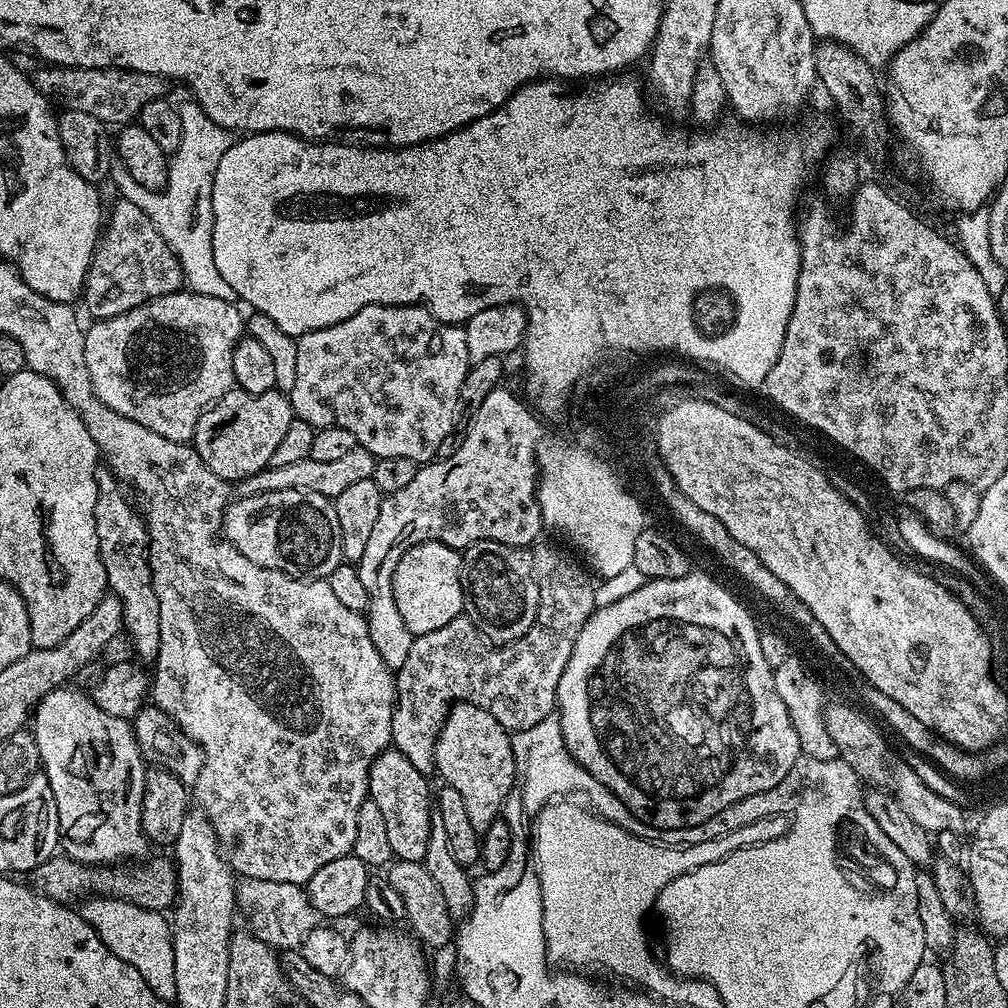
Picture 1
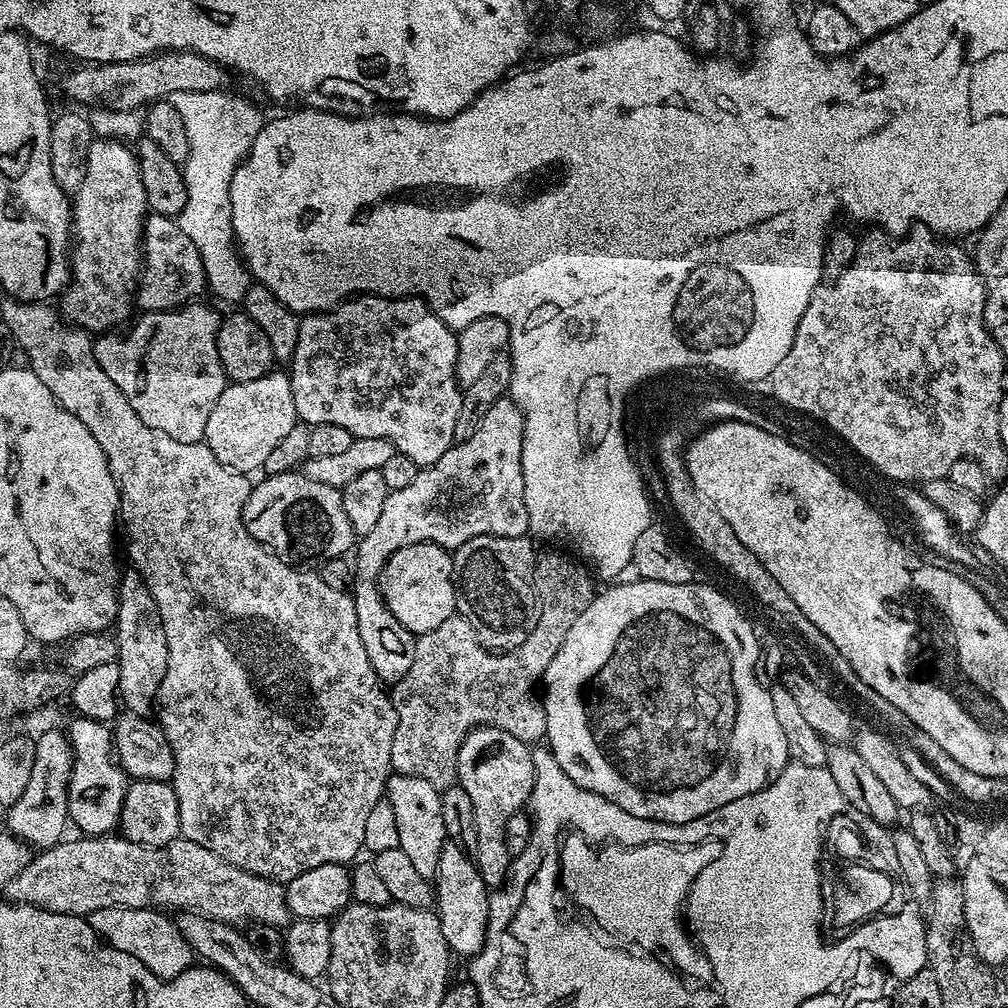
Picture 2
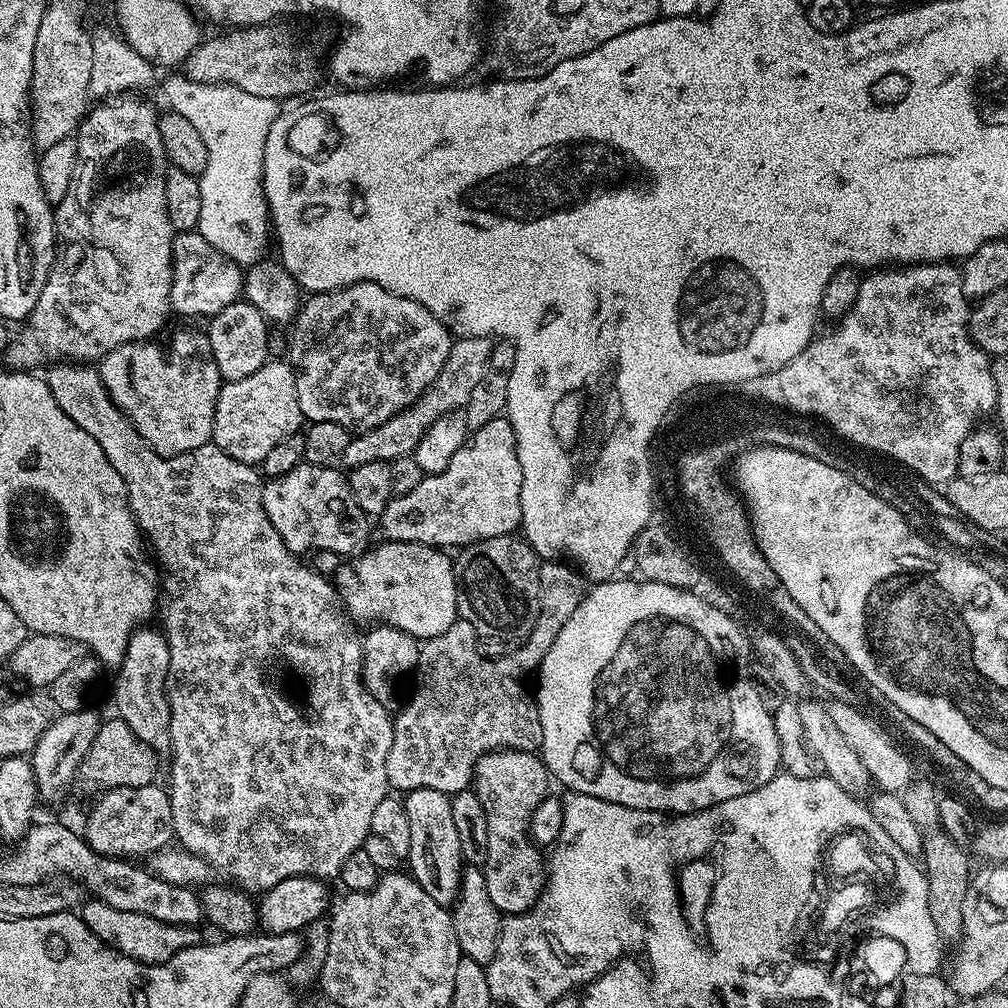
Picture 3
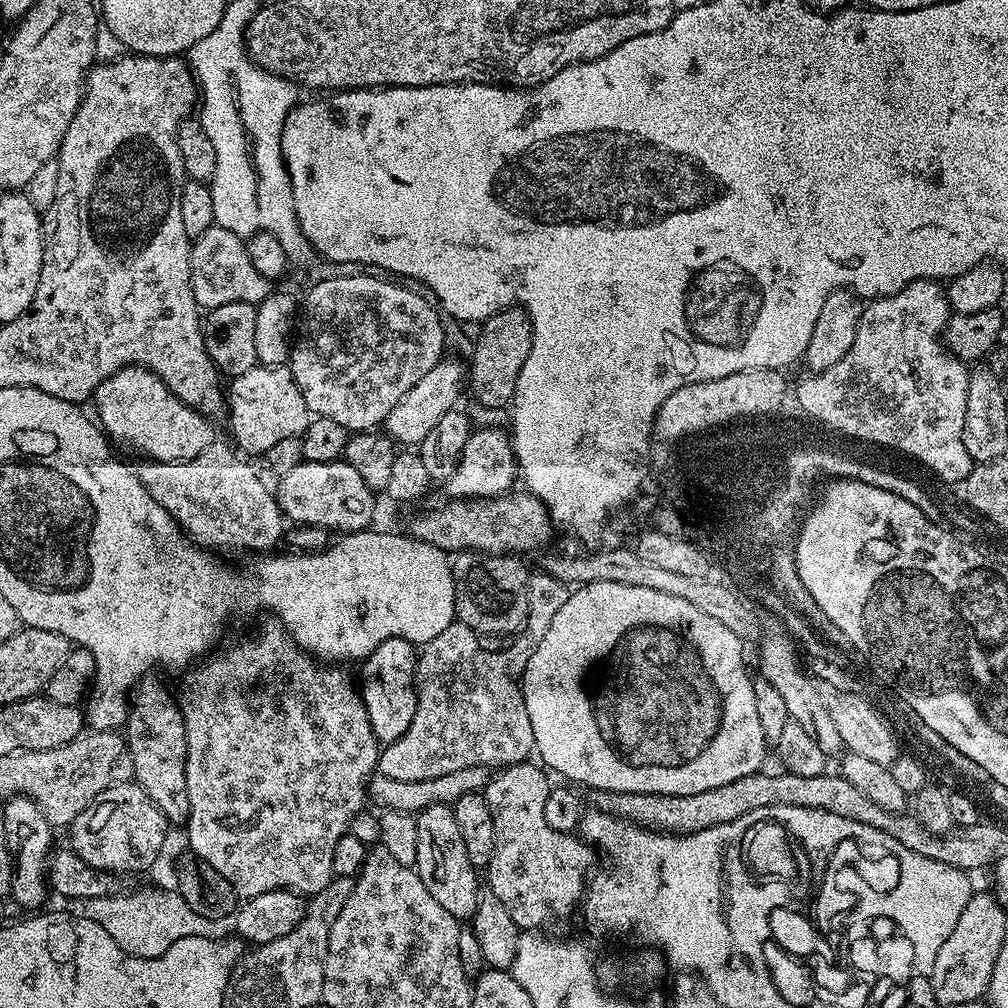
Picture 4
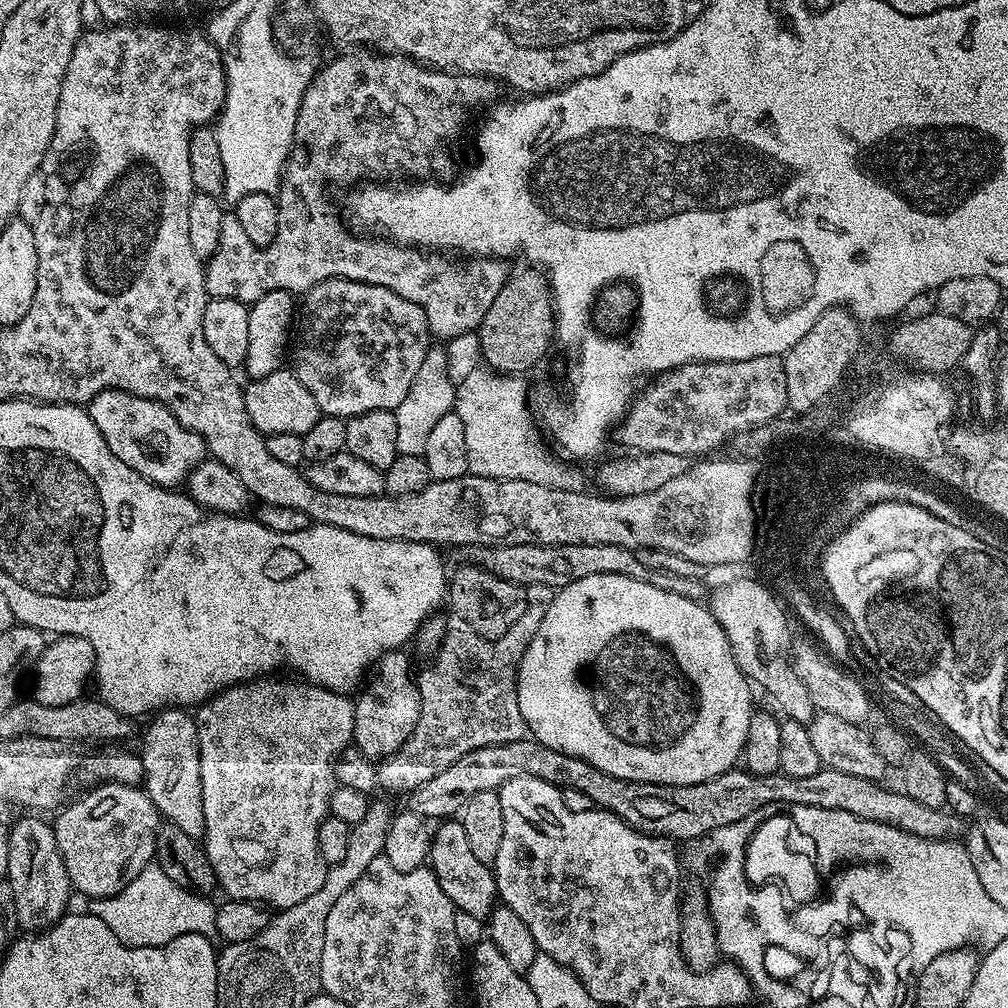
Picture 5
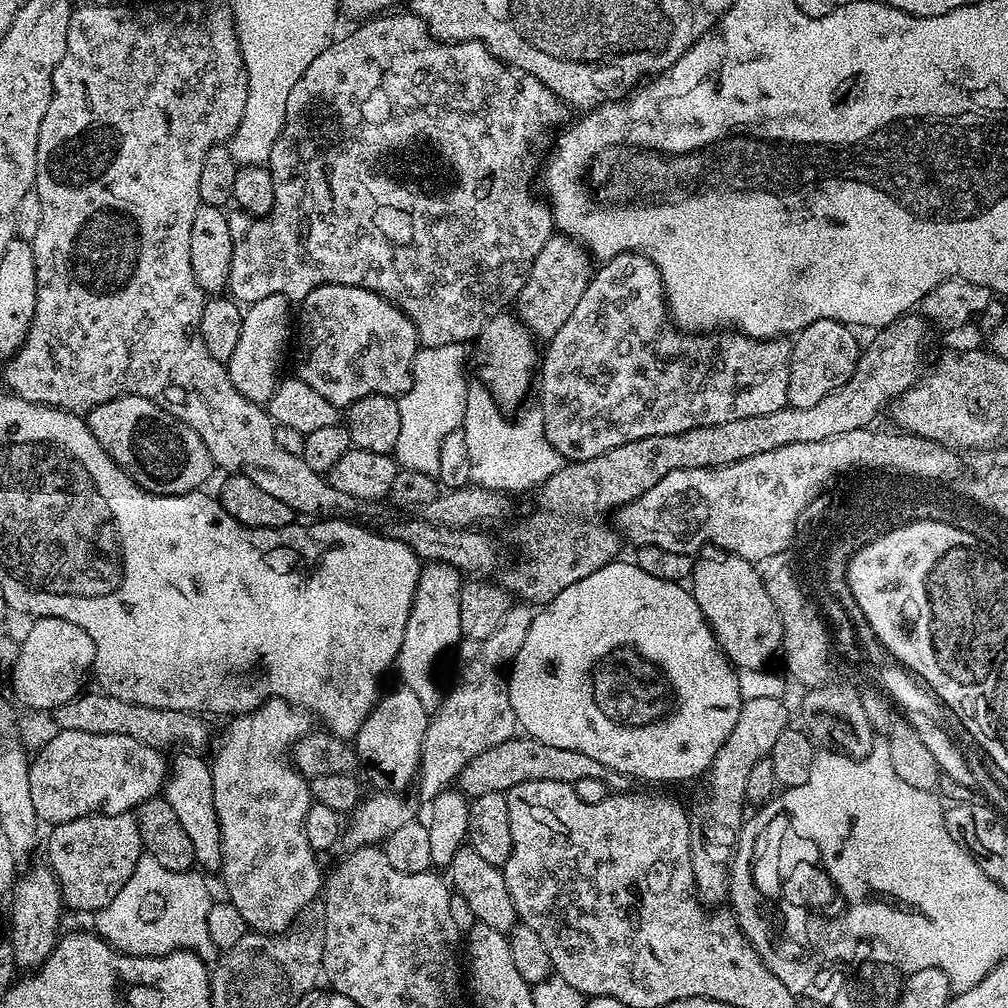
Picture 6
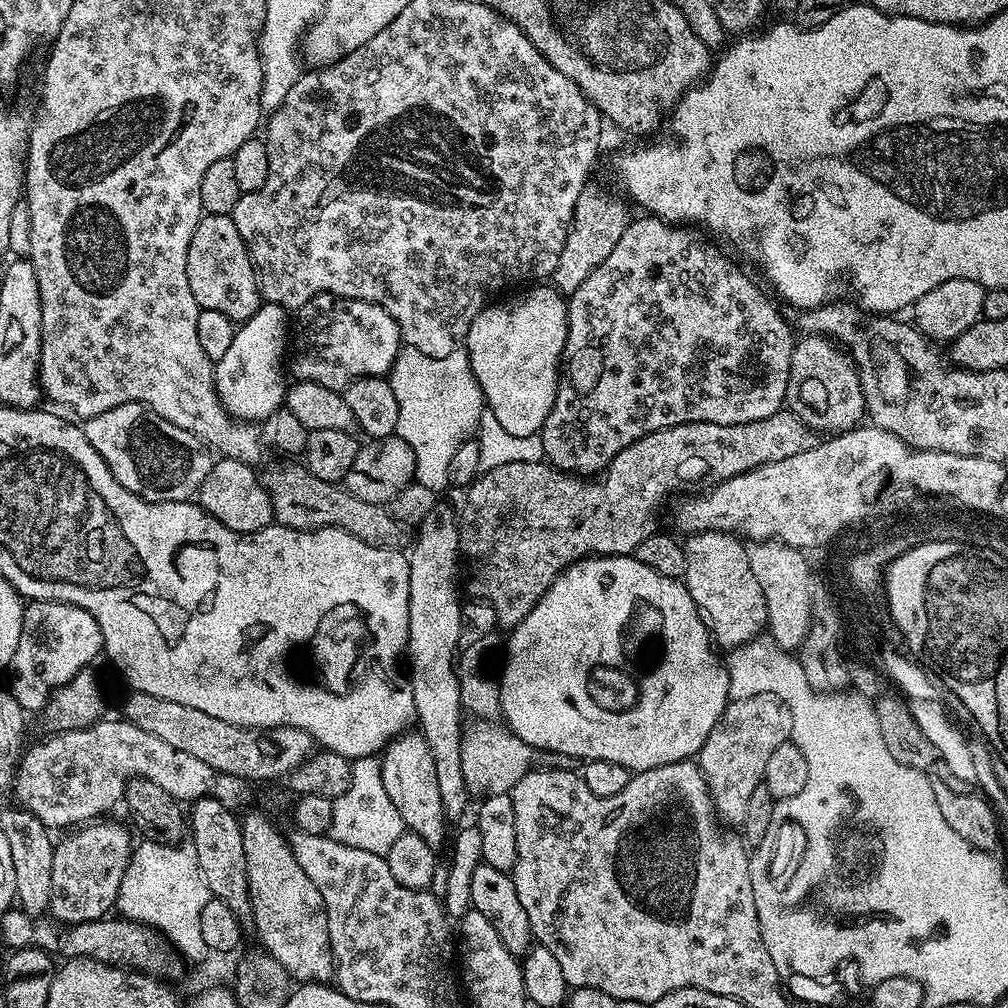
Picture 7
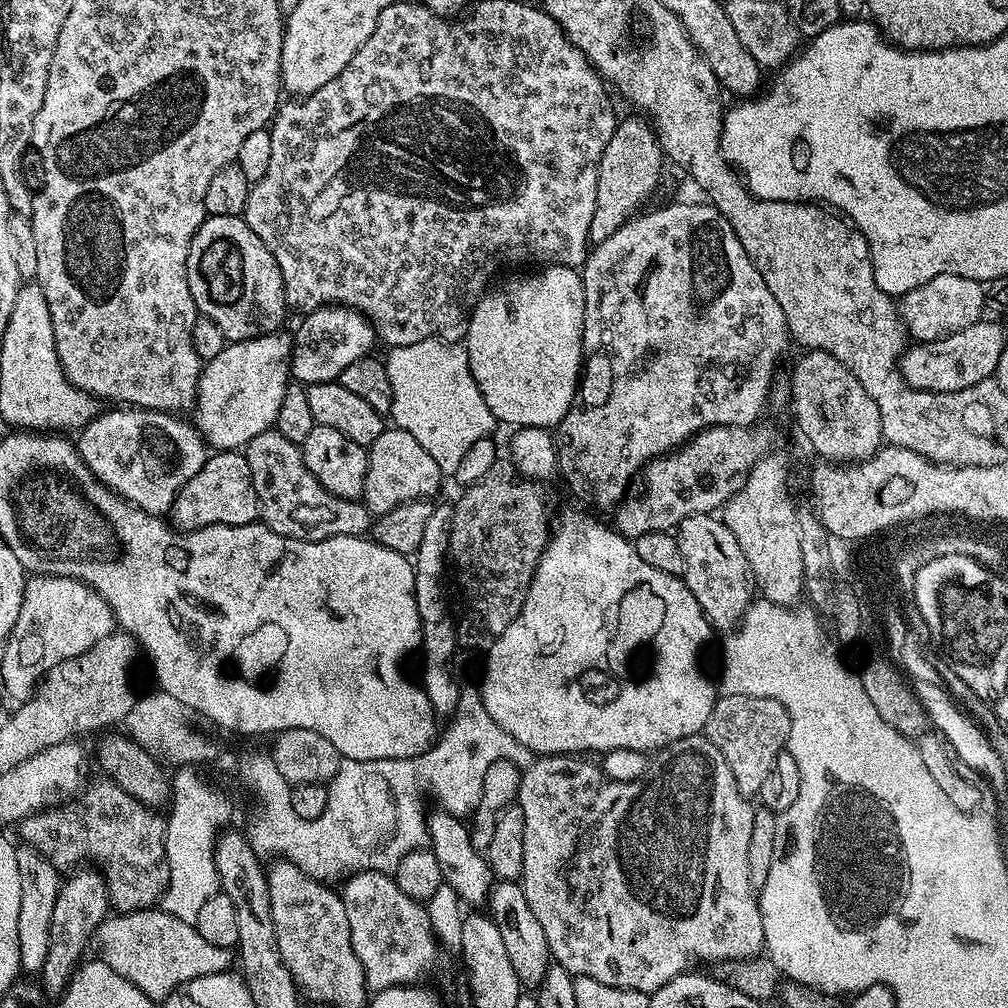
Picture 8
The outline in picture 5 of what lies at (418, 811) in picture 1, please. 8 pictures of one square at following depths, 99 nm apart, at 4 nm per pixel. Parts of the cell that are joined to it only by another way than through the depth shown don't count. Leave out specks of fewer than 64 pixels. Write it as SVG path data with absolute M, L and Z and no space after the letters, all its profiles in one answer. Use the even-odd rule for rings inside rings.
M448 818L435 825L432 834L432 849L428 851L430 867L436 873L438 886L446 890L446 898L456 907L457 912L465 912L474 918L487 921L488 915L498 903L496 877L489 865L478 862L462 830L459 819Z

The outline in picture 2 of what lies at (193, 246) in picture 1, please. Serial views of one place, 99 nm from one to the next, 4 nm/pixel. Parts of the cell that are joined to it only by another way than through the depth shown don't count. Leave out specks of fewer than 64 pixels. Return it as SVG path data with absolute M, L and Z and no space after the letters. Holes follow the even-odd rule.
M227 91L175 92L170 97L174 110L182 114L186 134L190 137L190 154L182 165L186 182L186 206L178 223L181 230L194 242L208 278L207 287L220 300L243 301L250 287L250 273L238 255L232 234L230 210L230 182L234 170L246 158L258 130L266 123L254 105L240 96L227 96Z

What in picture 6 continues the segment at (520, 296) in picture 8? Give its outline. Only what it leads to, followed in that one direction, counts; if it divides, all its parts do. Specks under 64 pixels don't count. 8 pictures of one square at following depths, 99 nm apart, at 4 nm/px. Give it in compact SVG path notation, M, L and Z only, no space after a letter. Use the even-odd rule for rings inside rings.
M501 314L496 316L480 331L474 341L474 364L479 383L488 388L499 408L505 413L512 411L524 400L528 387L533 387L538 376L538 347L527 326L515 315Z

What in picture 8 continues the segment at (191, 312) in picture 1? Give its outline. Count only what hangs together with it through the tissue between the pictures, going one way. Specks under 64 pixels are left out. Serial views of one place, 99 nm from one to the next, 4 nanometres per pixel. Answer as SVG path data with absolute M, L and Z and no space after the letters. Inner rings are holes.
M143 408L131 410L116 410L120 412L101 411L90 423L79 429L74 443L82 462L90 469L96 480L102 482L111 492L116 492L122 499L134 504L151 516L163 517L171 513L174 498L202 470L210 455L209 445L205 444L203 436L196 431L191 423L188 424L179 415L170 412L158 412Z

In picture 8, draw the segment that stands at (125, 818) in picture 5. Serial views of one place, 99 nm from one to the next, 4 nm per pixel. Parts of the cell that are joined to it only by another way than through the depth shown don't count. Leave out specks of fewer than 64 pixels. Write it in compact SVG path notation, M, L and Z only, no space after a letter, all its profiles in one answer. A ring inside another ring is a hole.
M76 870L71 873L72 876L63 881L58 894L58 902L54 902L54 918L50 918L50 950L46 950L46 962L42 970L38 973L39 983L42 985L45 997L59 998L63 996L68 984L72 980L72 975L76 973L82 961L85 959L84 951L89 951L92 944L92 936L96 933L96 927L104 921L104 917L109 915L110 901L108 898L108 887L104 881L103 875L99 871L84 872L88 870Z

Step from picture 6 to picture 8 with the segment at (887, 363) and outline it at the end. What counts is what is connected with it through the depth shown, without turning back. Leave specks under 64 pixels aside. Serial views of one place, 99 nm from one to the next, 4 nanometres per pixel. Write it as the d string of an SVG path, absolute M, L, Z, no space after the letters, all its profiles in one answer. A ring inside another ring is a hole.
M764 422L751 427L706 428L696 433L687 444L644 465L638 480L640 492L633 491L615 509L616 531L635 542L647 532L672 532L694 514L712 514L723 509L724 503L746 482L752 467L769 455L775 444L776 436ZM497 458L486 470L486 478L467 485L454 504L447 559L456 567L469 609L487 624L493 637L518 618L548 544L550 520L548 524L548 508L540 488L539 483L521 476L511 459Z

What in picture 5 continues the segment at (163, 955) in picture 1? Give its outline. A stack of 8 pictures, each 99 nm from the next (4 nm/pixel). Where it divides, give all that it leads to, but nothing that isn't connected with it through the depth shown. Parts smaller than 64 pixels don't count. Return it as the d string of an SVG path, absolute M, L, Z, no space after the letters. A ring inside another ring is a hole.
M153 862L147 864L142 874L138 874L138 878L126 886L126 890L101 900L92 900L90 912L102 918L102 922L114 930L114 938L128 948L162 946L182 934L200 934L202 940L216 946L221 943L216 925L217 905L208 900L211 899L207 895L188 892L178 886L178 882L170 882L170 878L166 878L166 870Z

